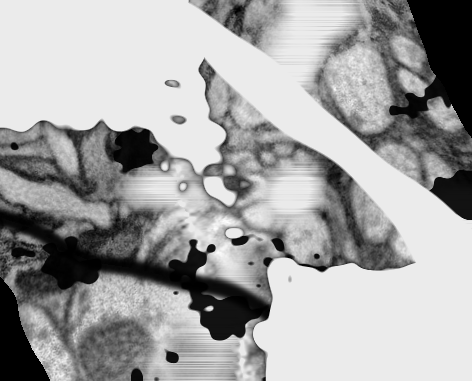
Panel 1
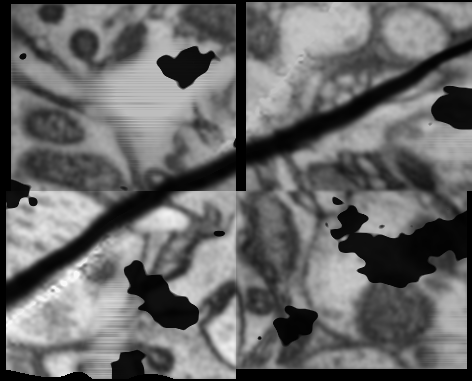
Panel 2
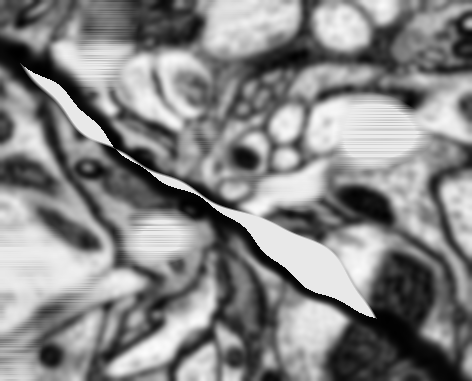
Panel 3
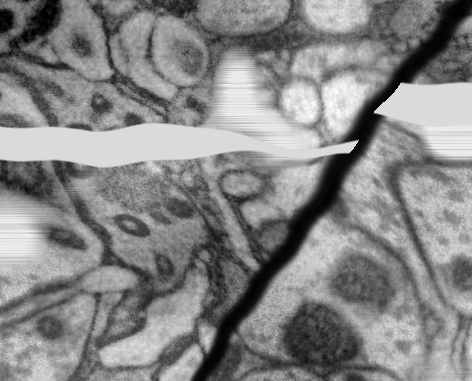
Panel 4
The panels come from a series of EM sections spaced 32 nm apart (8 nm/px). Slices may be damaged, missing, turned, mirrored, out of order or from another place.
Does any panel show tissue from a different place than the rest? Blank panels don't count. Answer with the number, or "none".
none

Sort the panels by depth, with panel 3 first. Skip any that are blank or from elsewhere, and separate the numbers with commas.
3, 4, 2, 1

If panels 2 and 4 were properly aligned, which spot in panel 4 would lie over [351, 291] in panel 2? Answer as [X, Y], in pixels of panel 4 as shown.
[278, 315]

